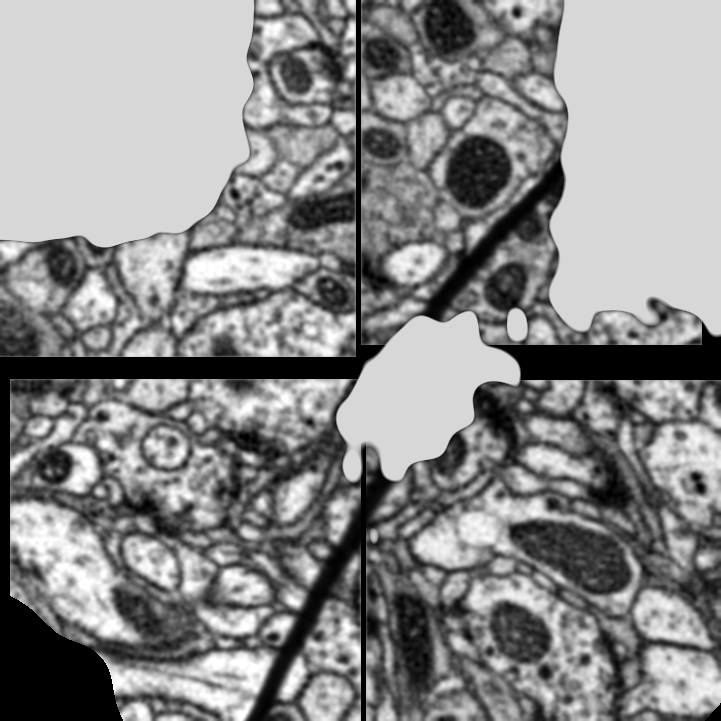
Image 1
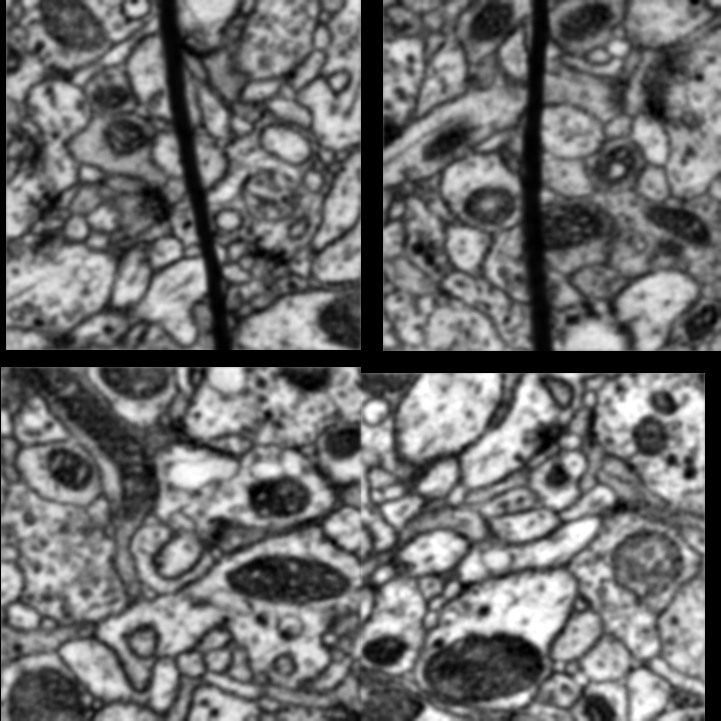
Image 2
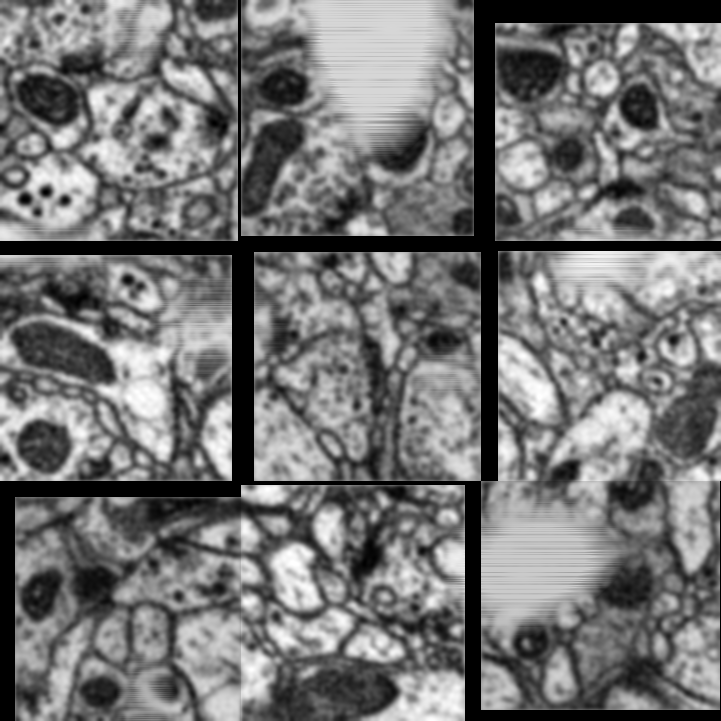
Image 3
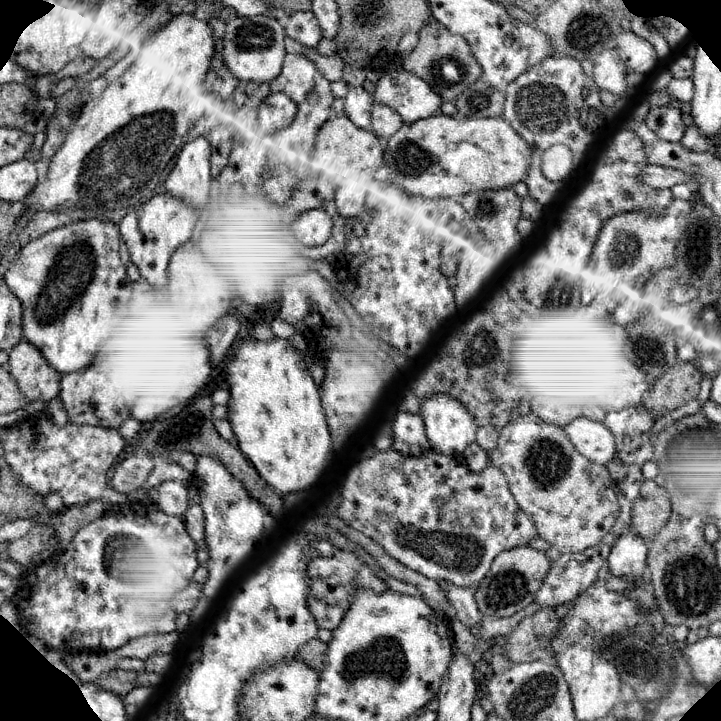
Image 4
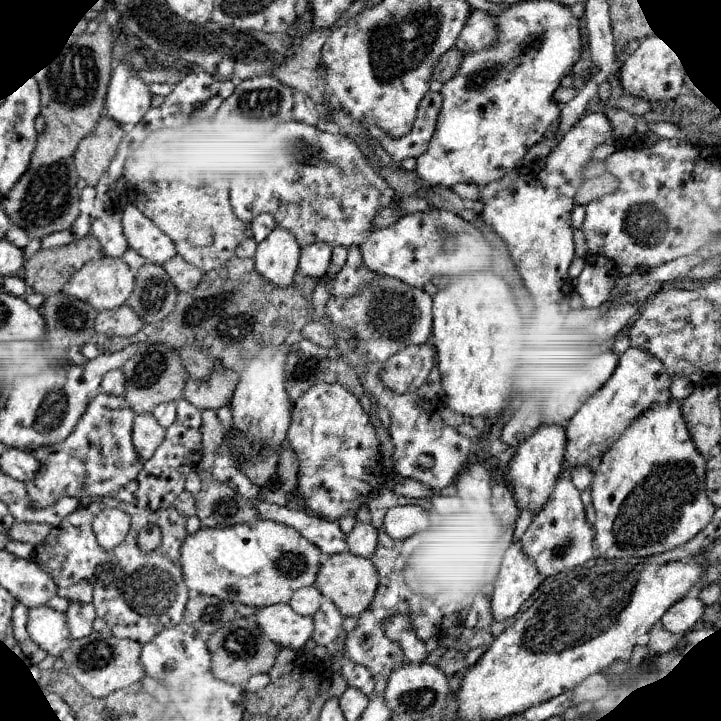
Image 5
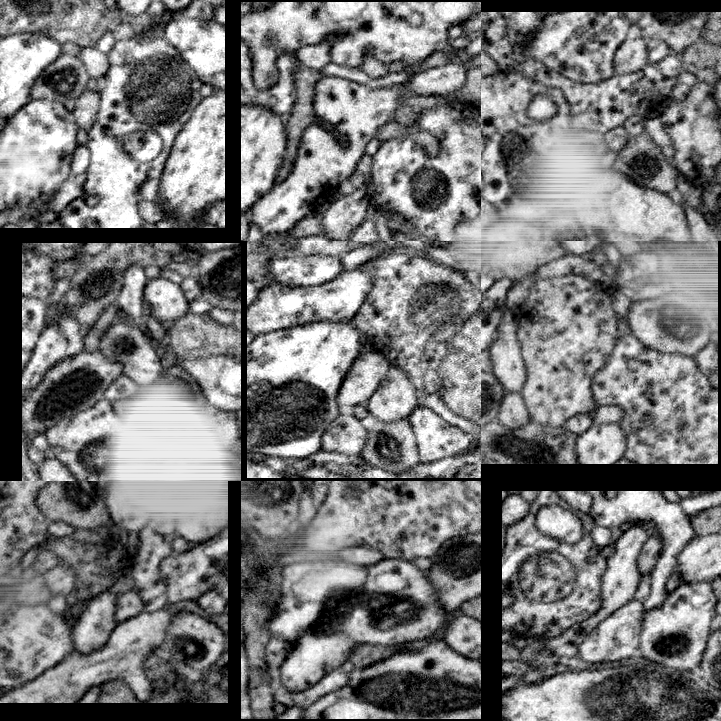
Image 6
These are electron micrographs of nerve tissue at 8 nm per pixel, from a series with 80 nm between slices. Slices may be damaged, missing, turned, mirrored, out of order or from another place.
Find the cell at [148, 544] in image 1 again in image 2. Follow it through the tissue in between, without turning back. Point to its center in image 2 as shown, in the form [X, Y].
[346, 261]

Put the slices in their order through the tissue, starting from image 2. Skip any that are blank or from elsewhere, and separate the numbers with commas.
2, 6, 5, 4, 3, 1

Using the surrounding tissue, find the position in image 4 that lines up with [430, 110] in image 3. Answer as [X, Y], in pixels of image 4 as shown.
[589, 458]

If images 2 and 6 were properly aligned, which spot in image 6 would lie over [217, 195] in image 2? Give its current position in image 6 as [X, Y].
[221, 547]

